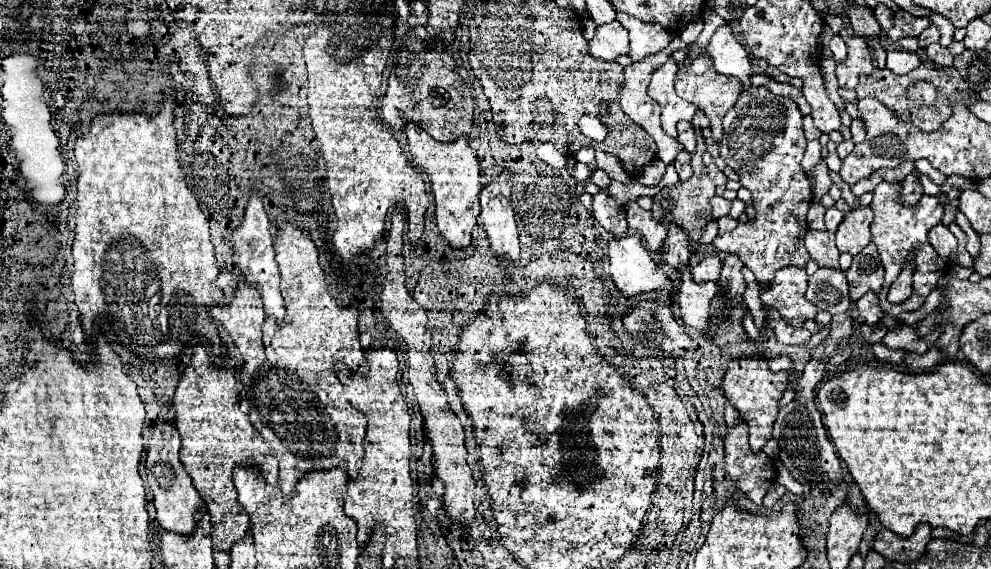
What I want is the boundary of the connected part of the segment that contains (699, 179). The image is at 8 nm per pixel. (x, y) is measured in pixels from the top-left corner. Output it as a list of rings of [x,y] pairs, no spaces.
[[[696,129],[696,139],[698,139],[698,149],[692,155],[694,175],[684,183],[676,183],[672,187],[664,187],[658,195],[654,195],[654,203],[652,203],[652,209],[650,209],[654,221],[658,221],[662,225],[678,223],[678,227],[682,227],[682,231],[686,231],[690,247],[700,245],[700,237],[704,235],[706,225],[708,225],[708,221],[712,217],[710,197],[714,197],[714,191],[716,191],[716,185],[708,179],[708,175],[704,173],[704,167],[702,167],[702,155],[706,151],[706,145],[704,145],[704,137],[700,135],[700,129]]]

